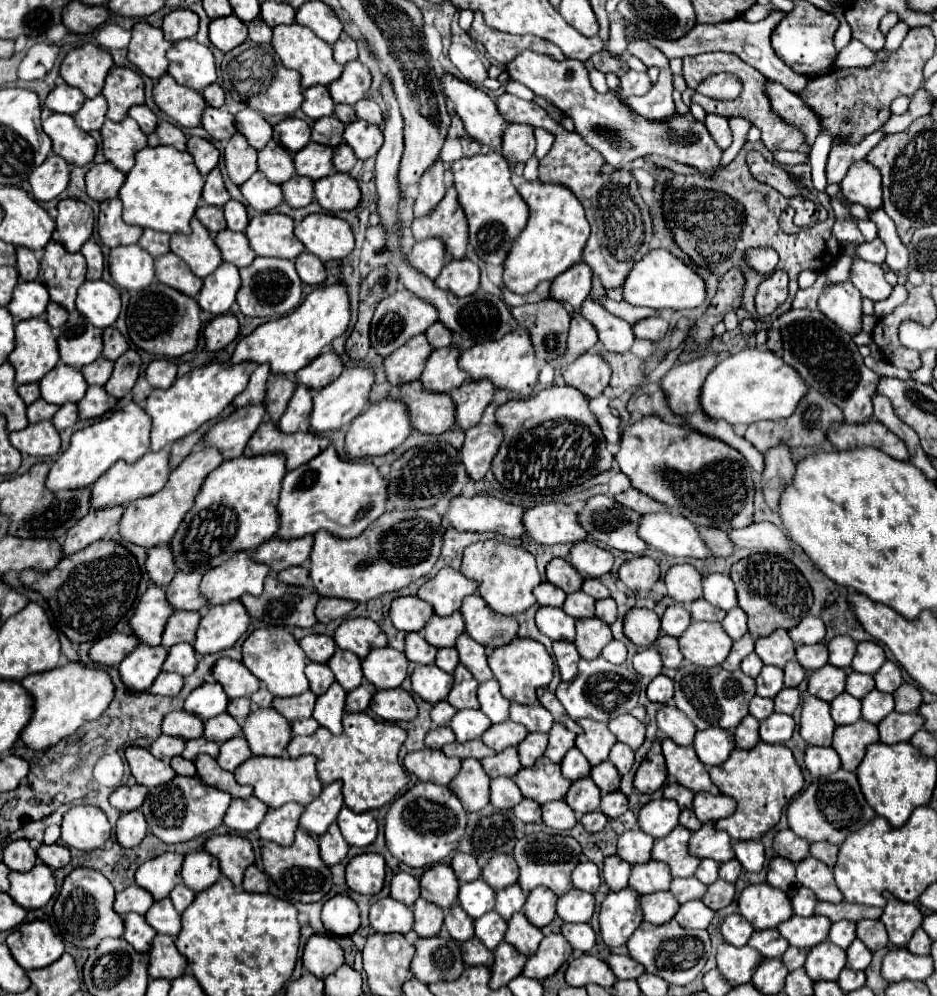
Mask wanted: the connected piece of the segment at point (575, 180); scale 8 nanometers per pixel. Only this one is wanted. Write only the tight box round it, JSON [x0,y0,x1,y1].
[497,93,651,287]

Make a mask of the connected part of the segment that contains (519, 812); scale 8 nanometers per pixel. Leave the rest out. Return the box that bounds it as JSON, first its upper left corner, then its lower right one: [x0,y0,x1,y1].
[513,799,541,823]

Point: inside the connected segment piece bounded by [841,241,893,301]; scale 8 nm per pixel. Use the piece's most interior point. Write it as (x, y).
(869, 278)

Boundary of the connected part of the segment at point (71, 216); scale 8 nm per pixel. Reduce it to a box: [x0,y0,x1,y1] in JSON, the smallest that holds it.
[53,199,95,251]

